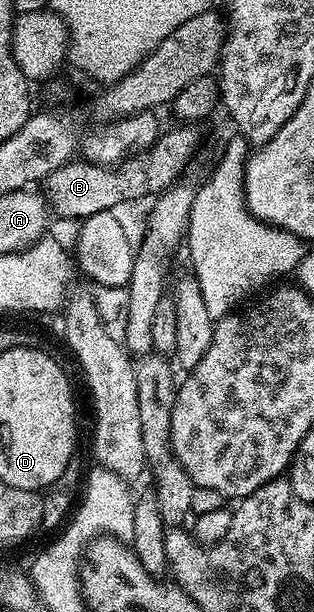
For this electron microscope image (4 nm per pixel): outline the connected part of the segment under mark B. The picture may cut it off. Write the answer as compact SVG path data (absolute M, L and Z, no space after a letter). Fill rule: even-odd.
M176 125L173 131L165 130L148 150L133 154L116 166L101 165L96 161L73 161L62 165L43 180L43 194L55 214L57 211L62 218L75 221L119 208L119 203L128 203L131 199L144 199L147 195L155 197L177 182L188 162L195 157L196 146L200 143L196 131L199 130L192 125Z

